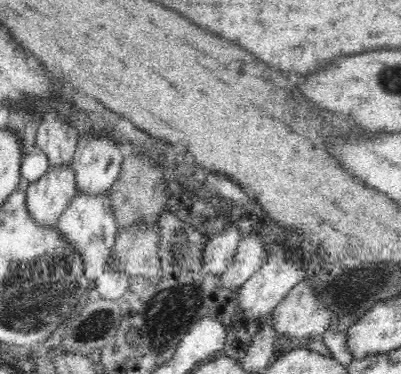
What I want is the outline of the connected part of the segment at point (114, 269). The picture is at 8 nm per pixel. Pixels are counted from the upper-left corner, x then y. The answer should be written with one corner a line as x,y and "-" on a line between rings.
111,254
104,261
104,271
94,282
102,299
118,300
130,288
130,279
130,274
121,269
121,258

